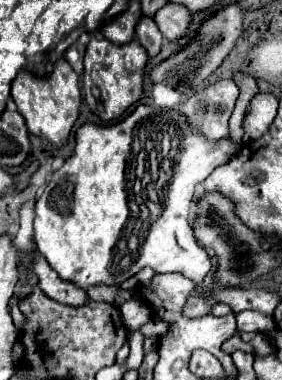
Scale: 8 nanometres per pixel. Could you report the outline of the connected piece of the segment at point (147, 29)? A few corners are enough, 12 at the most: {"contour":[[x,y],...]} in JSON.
{"contour":[[142,17],[136,39],[148,57],[162,49],[160,29],[154,19]]}

